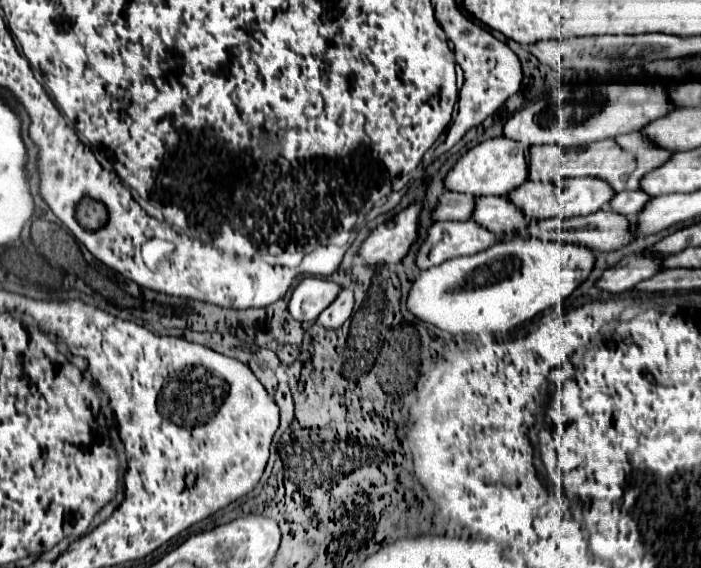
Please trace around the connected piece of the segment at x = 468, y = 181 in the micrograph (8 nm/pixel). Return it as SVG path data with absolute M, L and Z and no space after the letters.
M508 137L488 139L488 141L472 147L468 153L464 153L458 159L458 163L444 177L446 191L468 193L468 195L476 195L476 197L508 195L508 191L516 189L528 177L528 163L524 159L524 149L528 149L528 147L524 147L522 143L516 143Z

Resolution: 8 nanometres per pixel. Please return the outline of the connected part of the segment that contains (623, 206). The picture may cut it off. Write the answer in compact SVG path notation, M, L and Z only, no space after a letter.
M622 191L620 195L614 195L608 203L608 207L614 211L614 213L620 213L628 219L634 219L642 209L644 209L644 203L648 203L648 195L642 195L642 191Z

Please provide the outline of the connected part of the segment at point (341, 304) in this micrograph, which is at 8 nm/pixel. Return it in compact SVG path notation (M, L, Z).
M343 289L318 317L317 322L330 329L341 327L348 320L354 308L354 292L352 289Z

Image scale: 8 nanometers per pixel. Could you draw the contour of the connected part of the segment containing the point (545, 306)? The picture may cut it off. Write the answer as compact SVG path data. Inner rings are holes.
M538 239L496 243L476 255L448 259L440 267L420 271L410 285L406 307L416 319L452 335L510 331L562 303L590 275L594 259L590 249L578 245L540 243Z

